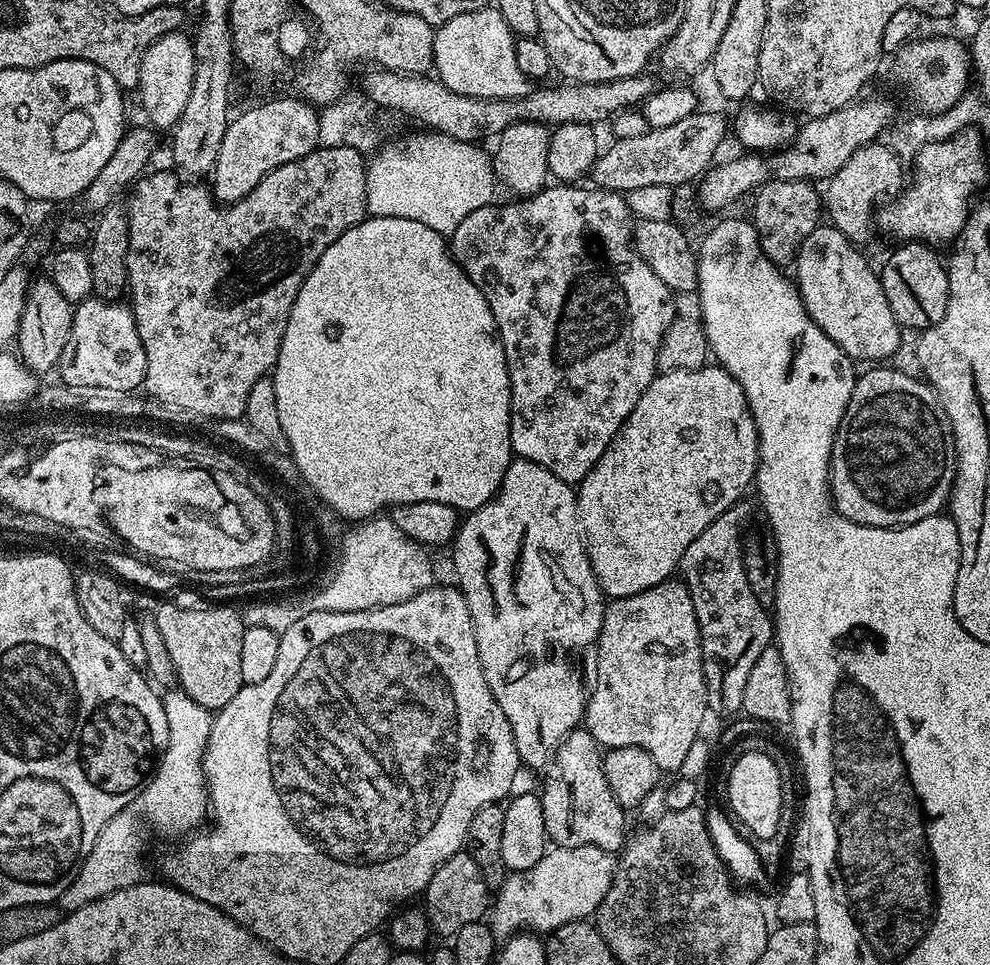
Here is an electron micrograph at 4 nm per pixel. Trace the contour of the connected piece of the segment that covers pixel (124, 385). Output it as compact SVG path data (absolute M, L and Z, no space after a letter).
M99 298L79 301L72 314L70 338L58 365L61 381L70 386L100 386L135 393L146 374L146 350L134 322L131 307L124 302Z

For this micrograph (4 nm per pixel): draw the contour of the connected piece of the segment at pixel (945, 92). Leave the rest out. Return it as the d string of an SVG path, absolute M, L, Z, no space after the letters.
M928 36L925 40L916 40L896 56L896 76L921 113L950 110L969 91L972 75L970 52L965 41L963 44L952 36Z

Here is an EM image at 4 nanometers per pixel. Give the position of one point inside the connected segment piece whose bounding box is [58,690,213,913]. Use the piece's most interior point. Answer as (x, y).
(174, 802)

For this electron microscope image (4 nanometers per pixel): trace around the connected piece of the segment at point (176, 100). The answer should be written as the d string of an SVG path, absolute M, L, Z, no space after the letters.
M177 30L156 37L156 41L149 46L142 58L138 95L140 104L148 115L147 123L153 129L175 128L178 118L182 118L182 110L186 110L186 101L190 99L190 90L194 86L194 46L192 36L186 33L187 31Z

